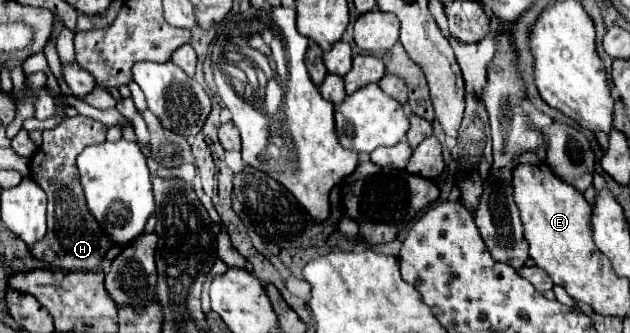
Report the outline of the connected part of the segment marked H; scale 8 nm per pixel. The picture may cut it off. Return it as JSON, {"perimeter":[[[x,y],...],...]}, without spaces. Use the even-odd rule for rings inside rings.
{"perimeter":[[[84,115],[64,119],[58,127],[42,133],[44,143],[30,159],[30,177],[44,189],[48,197],[48,233],[30,251],[36,259],[62,271],[100,271],[102,261],[114,241],[98,227],[98,221],[90,215],[80,185],[80,173],[76,167],[78,153],[106,139],[106,125]]]}

